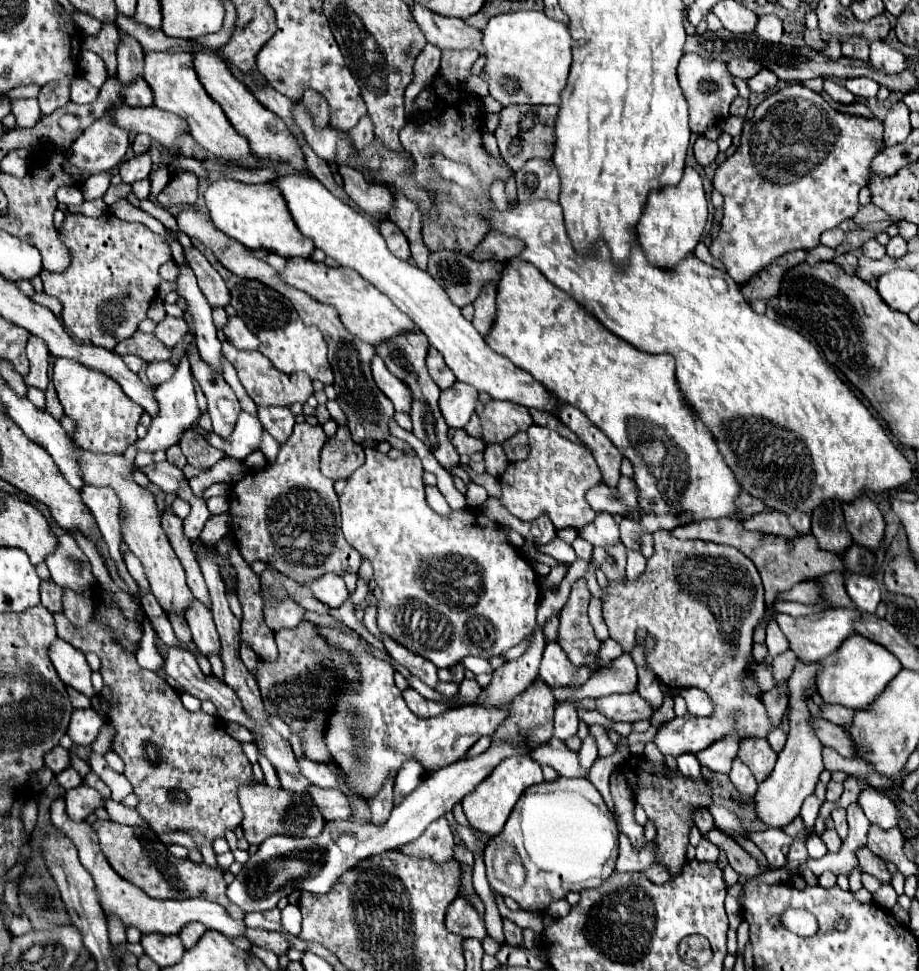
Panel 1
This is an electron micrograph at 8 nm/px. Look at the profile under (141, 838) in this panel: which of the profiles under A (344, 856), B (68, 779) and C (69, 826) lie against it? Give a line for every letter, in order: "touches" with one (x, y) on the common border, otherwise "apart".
A: touches (232, 900)
B: apart
C: touches (153, 896)

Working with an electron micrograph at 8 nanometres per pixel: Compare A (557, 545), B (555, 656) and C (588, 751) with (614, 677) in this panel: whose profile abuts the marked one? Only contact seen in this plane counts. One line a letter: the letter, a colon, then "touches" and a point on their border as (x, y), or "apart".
A: apart
B: touches (571, 686)
C: apart

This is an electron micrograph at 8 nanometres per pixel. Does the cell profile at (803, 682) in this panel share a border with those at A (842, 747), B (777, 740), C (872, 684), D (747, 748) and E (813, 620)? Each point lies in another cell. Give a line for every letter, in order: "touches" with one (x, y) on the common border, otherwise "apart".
A: touches (814, 731)
B: touches (784, 745)
C: touches (816, 673)
D: touches (770, 770)
E: touches (807, 662)

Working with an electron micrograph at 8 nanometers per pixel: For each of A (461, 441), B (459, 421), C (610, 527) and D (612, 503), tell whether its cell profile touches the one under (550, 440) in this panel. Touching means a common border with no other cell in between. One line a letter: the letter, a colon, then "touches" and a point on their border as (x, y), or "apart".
A: apart
B: apart
C: touches (588, 523)
D: touches (588, 501)

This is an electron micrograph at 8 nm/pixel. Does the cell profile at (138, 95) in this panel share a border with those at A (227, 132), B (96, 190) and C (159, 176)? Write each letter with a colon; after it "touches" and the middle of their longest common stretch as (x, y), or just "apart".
A: touches (150, 89)
B: apart
C: apart

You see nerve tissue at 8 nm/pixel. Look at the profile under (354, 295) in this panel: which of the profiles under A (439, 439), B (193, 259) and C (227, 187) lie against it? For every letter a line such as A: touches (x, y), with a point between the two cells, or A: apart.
A: touches (395, 335)
B: apart
C: touches (299, 255)

